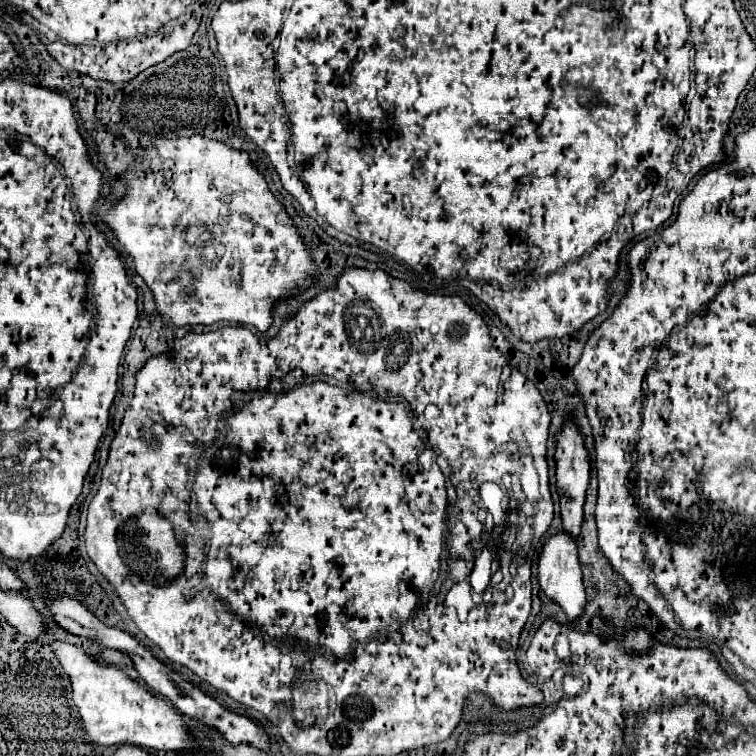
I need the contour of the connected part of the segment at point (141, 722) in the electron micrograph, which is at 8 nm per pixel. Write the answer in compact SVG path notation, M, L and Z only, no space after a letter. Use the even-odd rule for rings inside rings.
M53 642L51 648L57 654L63 670L71 678L73 702L79 710L83 728L97 744L101 746L135 744L135 746L145 746L165 752L195 748L187 732L187 726L165 698L155 698L149 690L141 688L135 680L125 678L123 670L115 666L101 666L99 662L91 660L79 646Z

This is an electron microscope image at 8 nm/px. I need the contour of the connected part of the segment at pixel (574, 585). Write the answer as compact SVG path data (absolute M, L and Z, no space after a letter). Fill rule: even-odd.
M559 532L557 536L551 536L545 542L543 552L539 556L539 584L545 596L561 606L561 610L567 616L567 622L575 622L577 618L581 618L581 614L585 612L587 596L585 596L583 578L581 578L581 564L577 558L577 544L565 532Z

